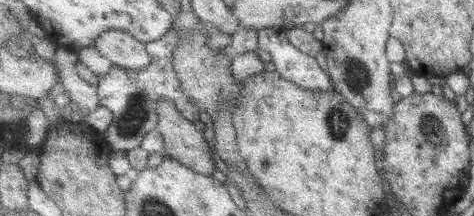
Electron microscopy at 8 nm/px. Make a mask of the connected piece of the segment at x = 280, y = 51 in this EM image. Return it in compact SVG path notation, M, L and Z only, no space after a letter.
M266 28L259 31L260 48L272 55L276 69L284 78L295 81L308 89L335 89L331 75L324 71L316 56L308 55L296 47L280 28Z

